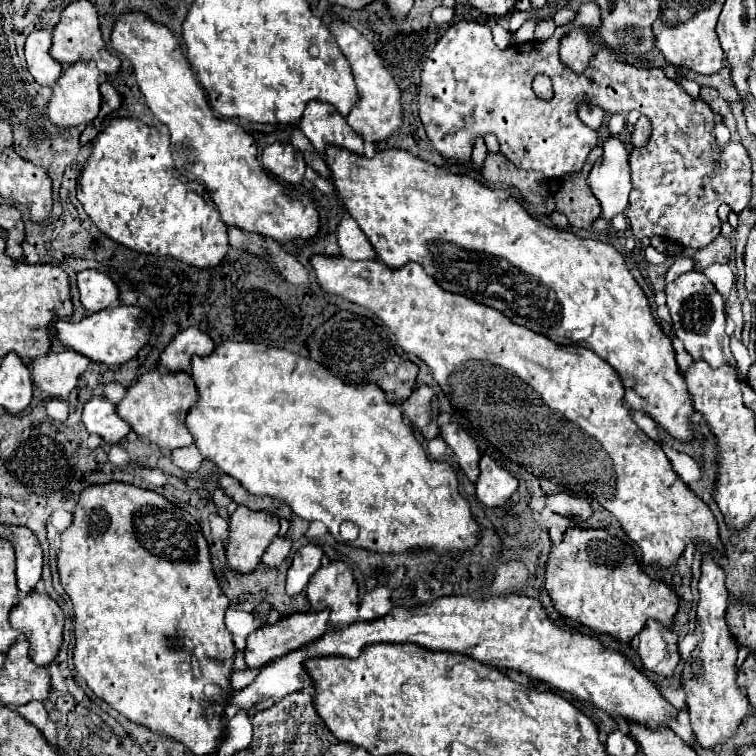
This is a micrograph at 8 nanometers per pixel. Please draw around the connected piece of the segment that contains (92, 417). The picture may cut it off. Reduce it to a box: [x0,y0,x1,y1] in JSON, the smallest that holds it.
[83,396,131,444]

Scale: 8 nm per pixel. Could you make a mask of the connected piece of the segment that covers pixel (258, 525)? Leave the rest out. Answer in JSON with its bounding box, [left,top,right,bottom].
[227,506,279,572]

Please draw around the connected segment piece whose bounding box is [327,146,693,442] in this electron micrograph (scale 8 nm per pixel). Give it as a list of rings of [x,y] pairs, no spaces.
[[[327,148],[327,164],[333,172],[333,184],[335,184],[335,190],[339,192],[339,196],[343,198],[345,202],[345,208],[347,212],[351,214],[351,218],[359,224],[359,228],[367,234],[369,242],[373,244],[377,256],[381,262],[385,262],[387,266],[391,268],[401,268],[405,266],[407,262],[417,262],[425,268],[427,274],[431,274],[437,284],[447,290],[447,292],[453,292],[453,294],[463,294],[479,304],[485,304],[485,306],[491,306],[491,308],[497,308],[499,312],[503,312],[511,322],[515,324],[521,324],[533,332],[539,332],[539,334],[545,334],[547,338],[551,338],[553,342],[557,344],[563,344],[563,346],[583,346],[591,352],[595,352],[599,358],[603,358],[605,362],[609,362],[617,374],[621,376],[621,382],[625,386],[625,406],[629,410],[641,410],[645,414],[649,414],[661,428],[665,428],[671,436],[675,436],[677,440],[681,442],[687,442],[691,440],[691,422],[689,422],[689,414],[693,412],[693,404],[691,404],[691,396],[687,392],[687,386],[685,386],[685,380],[683,380],[683,374],[675,362],[675,350],[671,346],[671,338],[665,336],[665,332],[659,328],[659,324],[655,322],[653,314],[651,314],[651,306],[649,306],[649,300],[645,296],[645,292],[641,290],[641,286],[635,282],[635,278],[631,276],[631,272],[627,270],[625,266],[625,260],[623,256],[609,244],[603,244],[599,240],[585,240],[585,238],[579,238],[567,230],[561,230],[561,228],[551,228],[539,220],[535,220],[521,204],[519,200],[507,190],[507,188],[489,188],[489,186],[483,186],[481,182],[473,180],[471,176],[465,176],[465,174],[453,174],[453,172],[445,172],[421,158],[415,158],[411,156],[409,152],[403,152],[403,150],[383,150],[383,152],[377,152],[373,158],[365,158],[365,156],[359,156],[359,154],[353,154],[353,152],[347,152],[345,148]]]

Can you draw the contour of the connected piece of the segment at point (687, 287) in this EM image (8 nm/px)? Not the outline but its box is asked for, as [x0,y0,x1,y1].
[667,272,745,380]

